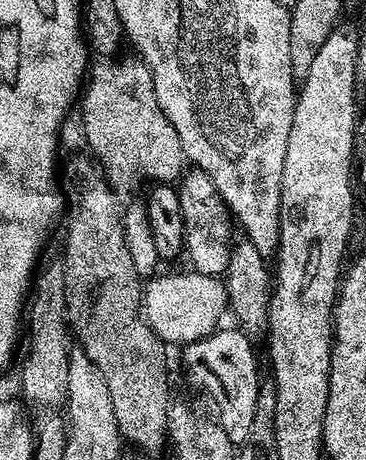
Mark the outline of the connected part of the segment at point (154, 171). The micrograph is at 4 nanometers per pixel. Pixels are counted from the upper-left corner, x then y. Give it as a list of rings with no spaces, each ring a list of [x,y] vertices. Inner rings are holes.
[[[124,56],[104,57],[99,60],[95,66],[90,67],[89,73],[85,79],[85,85],[81,91],[81,106],[83,102],[83,134],[87,137],[86,149],[90,151],[99,167],[103,170],[103,175],[107,177],[107,183],[111,185],[116,195],[131,194],[134,190],[139,190],[143,185],[148,184],[171,184],[176,181],[184,173],[185,155],[181,148],[181,136],[177,136],[177,128],[169,122],[169,116],[165,116],[165,112],[161,108],[161,104],[157,102],[157,92],[153,88],[153,76],[149,72],[149,68],[143,59],[138,56],[130,56],[131,58],[123,58]]]

